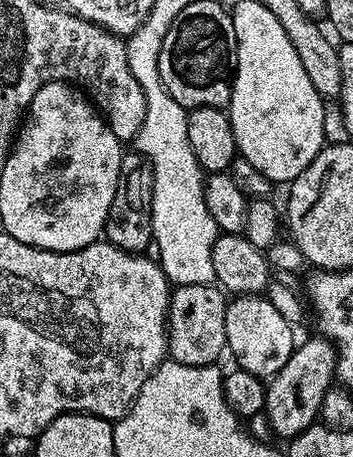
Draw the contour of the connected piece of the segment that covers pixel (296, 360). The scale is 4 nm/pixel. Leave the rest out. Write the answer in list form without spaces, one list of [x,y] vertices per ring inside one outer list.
[[[316,338],[296,345],[283,365],[283,370],[275,374],[265,390],[264,419],[269,419],[269,428],[277,436],[292,438],[318,423],[320,407],[329,389],[334,387],[337,375],[337,350],[330,340]]]

